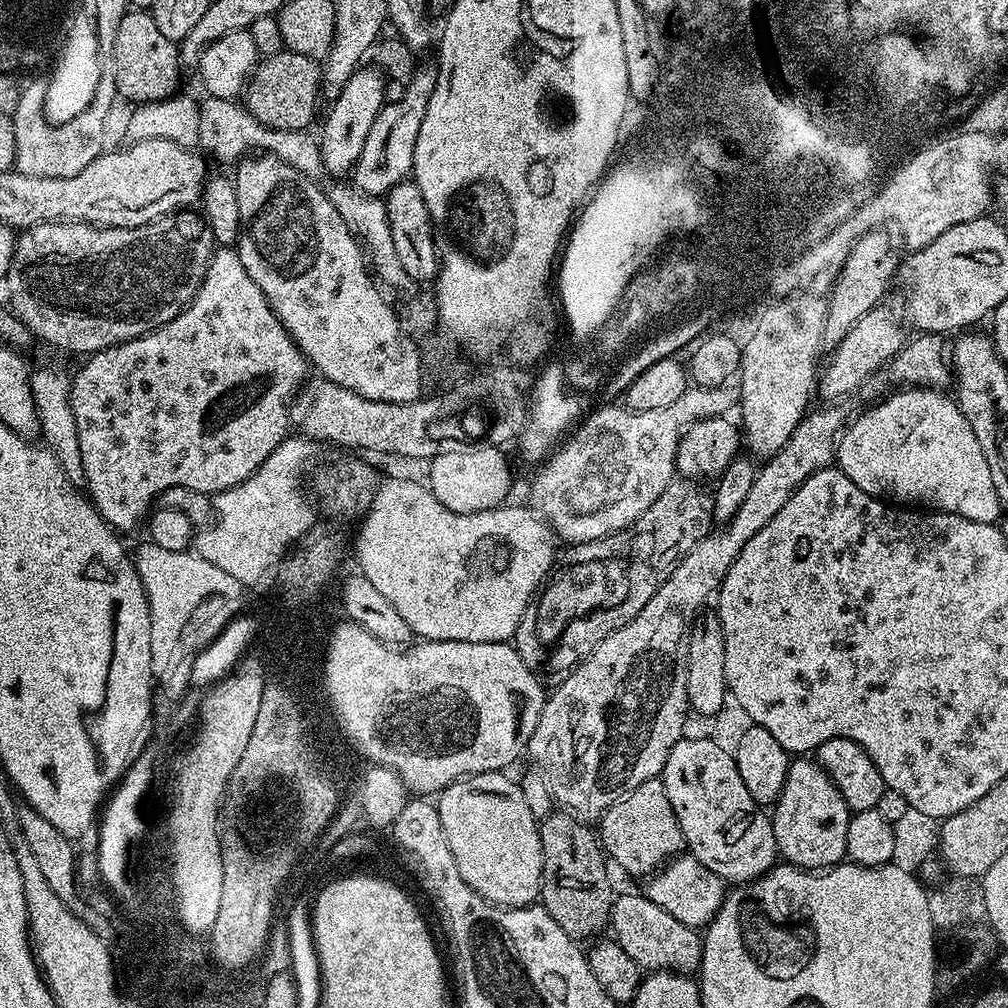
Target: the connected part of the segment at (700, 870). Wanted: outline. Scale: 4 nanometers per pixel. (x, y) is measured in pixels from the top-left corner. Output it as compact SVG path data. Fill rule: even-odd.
M677 854L647 881L646 895L679 922L697 930L707 929L726 895L726 882L714 870L706 870L691 854Z

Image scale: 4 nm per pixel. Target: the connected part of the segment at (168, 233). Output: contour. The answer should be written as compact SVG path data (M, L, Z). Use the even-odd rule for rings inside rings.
M177 210L137 228L106 228L95 224L81 224L79 220L53 220L43 224L33 224L31 228L19 233L16 250L10 262L10 270L6 277L8 296L12 299L10 308L18 319L31 330L37 341L45 340L46 343L53 344L54 347L61 348L64 352L84 352L83 354L101 352L118 346L122 342L130 342L139 336L156 332L162 326L166 326L166 322L173 320L196 297L196 292L204 281L208 263L212 260L213 251L212 231L205 217L200 214L195 216L192 210Z

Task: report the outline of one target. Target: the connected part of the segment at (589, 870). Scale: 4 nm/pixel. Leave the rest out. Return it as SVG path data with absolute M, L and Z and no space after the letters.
M553 810L545 820L539 821L539 826L544 855L539 903L577 942L603 933L600 931L609 927L614 891L604 869L606 856L597 833L567 810Z

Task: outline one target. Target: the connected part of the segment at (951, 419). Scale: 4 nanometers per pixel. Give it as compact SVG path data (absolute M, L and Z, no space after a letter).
M904 386L881 404L868 408L845 427L836 449L838 467L866 494L887 498L904 506L927 506L937 512L958 514L974 522L996 524L1001 519L1000 496L986 466L984 447L978 442L959 403L943 391L923 386Z

